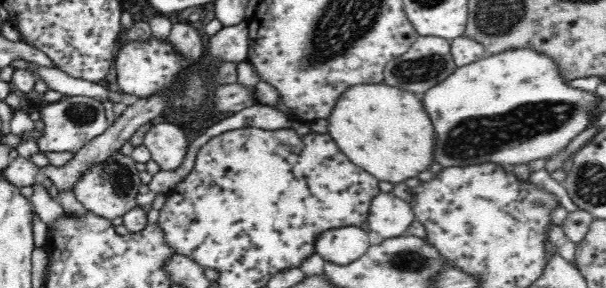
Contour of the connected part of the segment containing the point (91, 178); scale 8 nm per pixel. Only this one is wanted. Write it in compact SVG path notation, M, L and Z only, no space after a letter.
M121 150L117 151L110 161L101 165L95 165L88 175L84 175L78 187L74 190L76 199L91 214L112 221L123 218L129 211L136 209L135 198L142 186L140 173L135 167L136 162L132 156L123 155Z

